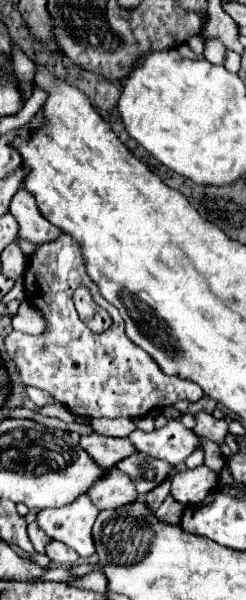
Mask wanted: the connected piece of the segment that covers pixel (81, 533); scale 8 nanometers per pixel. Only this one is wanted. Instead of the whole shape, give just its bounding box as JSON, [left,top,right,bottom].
[36,495,98,557]

